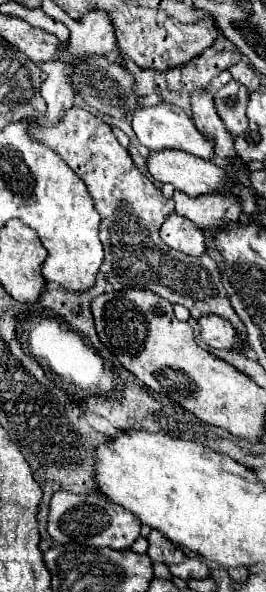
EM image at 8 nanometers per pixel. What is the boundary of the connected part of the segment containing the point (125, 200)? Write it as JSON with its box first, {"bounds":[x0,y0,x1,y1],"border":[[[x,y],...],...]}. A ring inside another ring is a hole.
{"bounds":[32,108,244,336],"border":[[[70,108],[64,120],[56,126],[34,126],[32,136],[48,144],[86,182],[94,198],[94,206],[102,216],[100,240],[104,244],[104,262],[100,272],[114,286],[114,290],[142,288],[156,292],[172,304],[186,306],[194,318],[202,314],[218,314],[226,318],[232,322],[236,332],[244,336],[244,324],[236,312],[232,312],[232,304],[220,282],[218,264],[208,254],[192,258],[168,248],[160,240],[160,226],[174,212],[174,200],[164,198],[162,192],[134,166],[128,150],[118,144],[106,122],[86,110]],[[192,272],[198,272],[198,276],[192,278]],[[200,272],[204,272],[204,276],[200,276]],[[204,288],[212,290],[204,292]]]}

